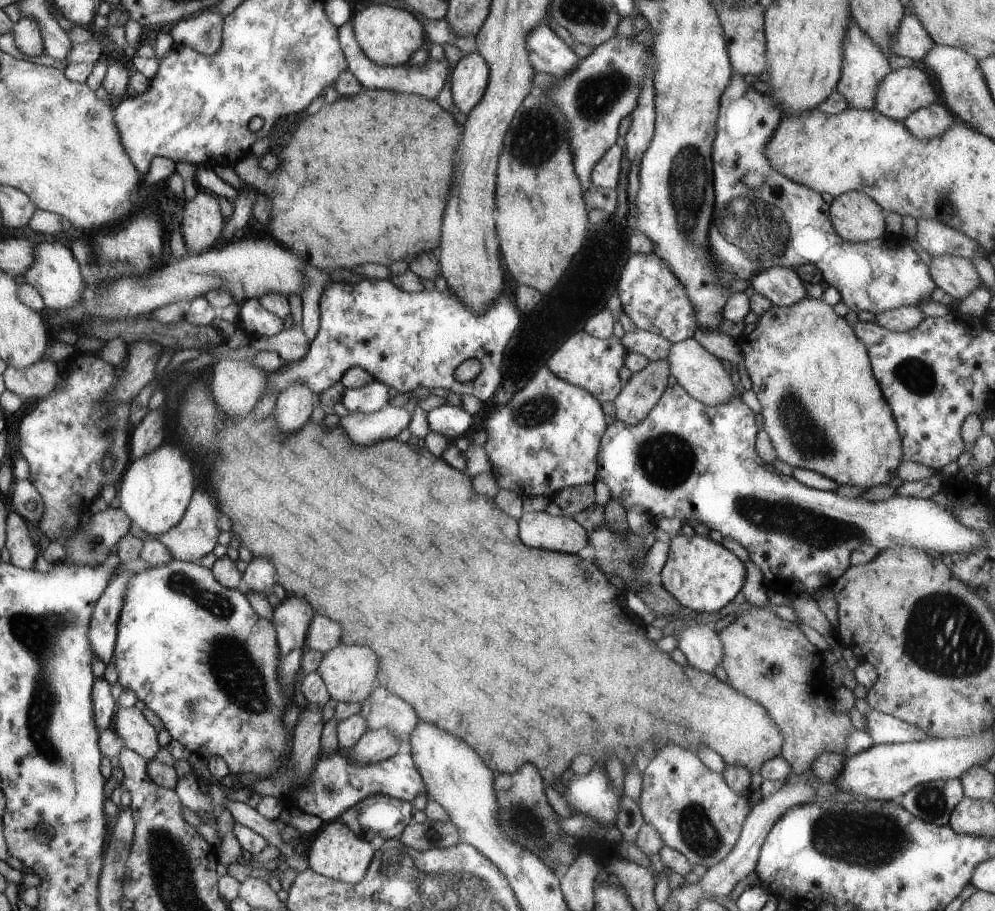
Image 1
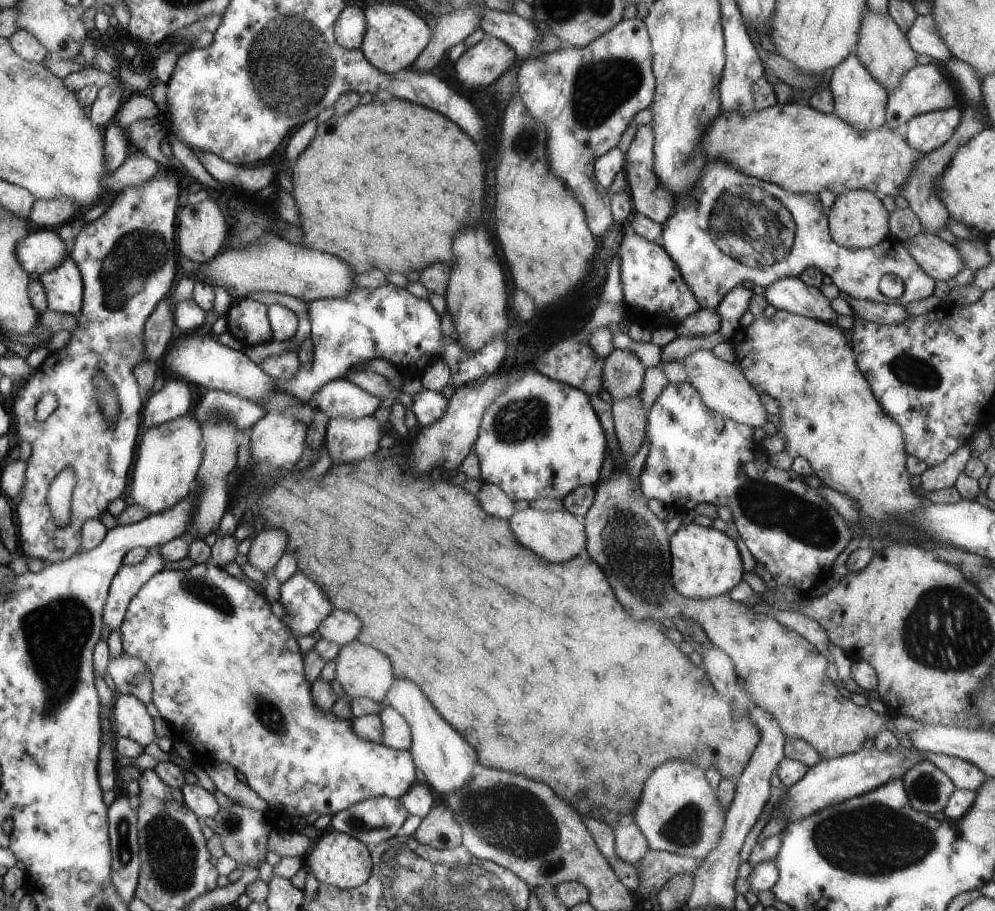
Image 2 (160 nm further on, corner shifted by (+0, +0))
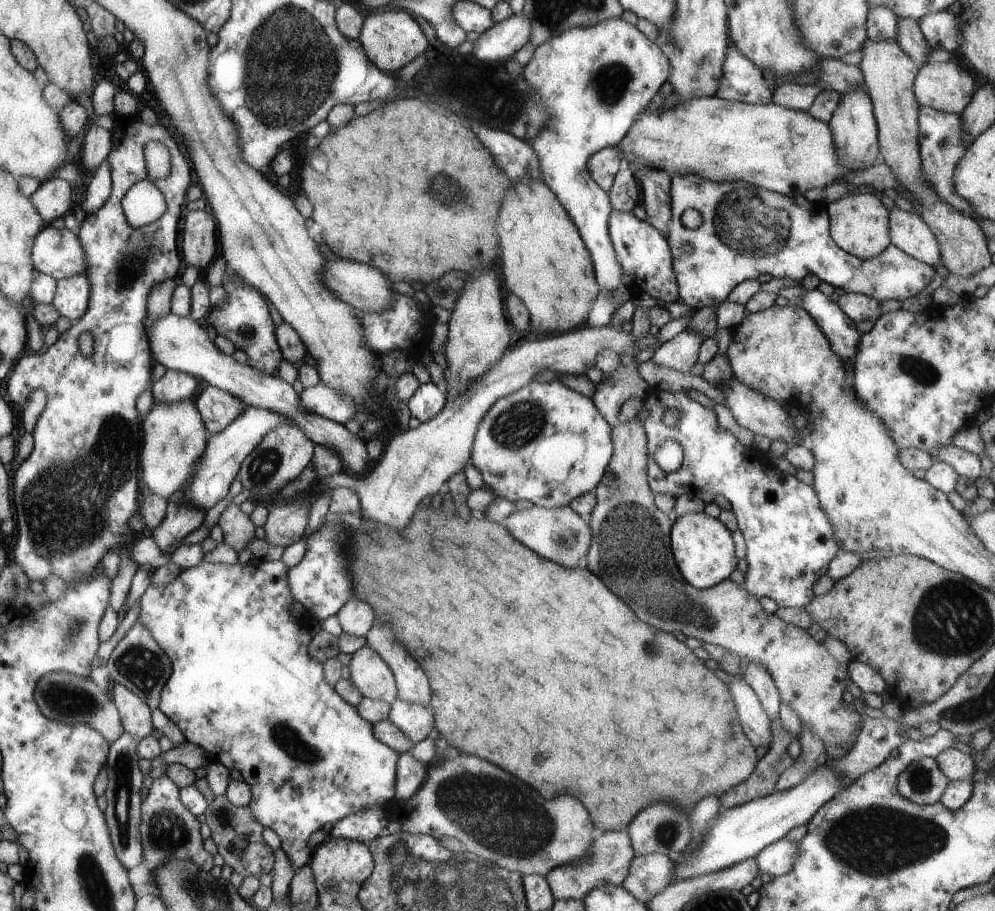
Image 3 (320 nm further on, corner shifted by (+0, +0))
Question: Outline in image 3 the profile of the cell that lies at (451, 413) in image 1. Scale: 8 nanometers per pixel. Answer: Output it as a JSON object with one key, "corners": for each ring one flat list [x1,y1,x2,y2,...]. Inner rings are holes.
{"corners":[[430,382,420,384,407,405,412,417,417,418,421,423,426,423,444,411,448,400,446,392,442,392,436,384]]}

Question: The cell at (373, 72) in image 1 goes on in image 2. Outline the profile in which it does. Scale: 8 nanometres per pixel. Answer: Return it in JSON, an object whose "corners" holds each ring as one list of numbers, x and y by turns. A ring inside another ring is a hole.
{"corners":[[346,6,336,24,336,36,345,48,360,48,366,34,367,22,365,12,358,6]]}

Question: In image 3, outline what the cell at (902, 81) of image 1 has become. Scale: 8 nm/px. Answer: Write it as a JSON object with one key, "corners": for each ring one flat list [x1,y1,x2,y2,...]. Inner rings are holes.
{"corners":[[954,62,922,65,912,84,918,106,958,115,970,105,974,88,972,73]]}

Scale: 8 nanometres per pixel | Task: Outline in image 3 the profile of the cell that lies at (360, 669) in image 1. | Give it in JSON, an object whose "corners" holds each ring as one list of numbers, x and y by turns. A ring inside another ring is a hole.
{"corners":[[368,644,358,648,352,654,348,668,349,680,363,698,383,701,390,706,397,701,397,680,376,649,370,648]]}

